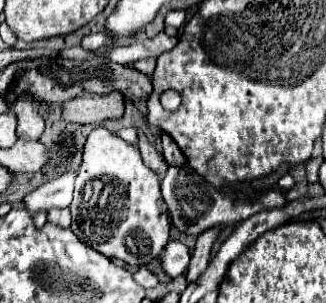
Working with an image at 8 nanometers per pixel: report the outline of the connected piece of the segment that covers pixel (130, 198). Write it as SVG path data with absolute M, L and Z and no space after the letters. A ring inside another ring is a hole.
M98 127L88 135L88 141L84 145L84 157L82 165L78 169L76 177L76 189L74 199L70 205L72 211L72 231L74 235L96 249L98 253L106 257L120 259L128 265L148 265L152 259L156 259L166 243L170 241L170 215L166 209L166 203L160 193L160 179L154 171L150 171L138 153L136 145L126 143L118 135L110 133L106 127Z

